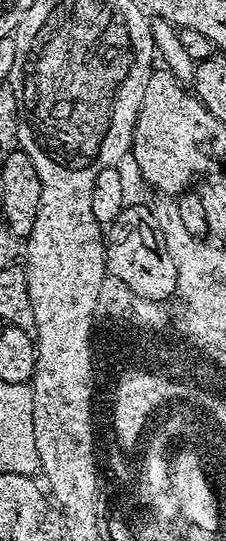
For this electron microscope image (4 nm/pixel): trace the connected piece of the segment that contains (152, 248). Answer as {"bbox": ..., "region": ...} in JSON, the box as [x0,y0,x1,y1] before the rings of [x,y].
{"bbox":[105,205,177,297],"region":[[[147,205],[124,207],[106,230],[105,248],[108,274],[121,279],[131,291],[136,290],[147,297],[172,297],[177,288],[177,269],[165,247],[161,228],[157,227],[157,220]]]}

